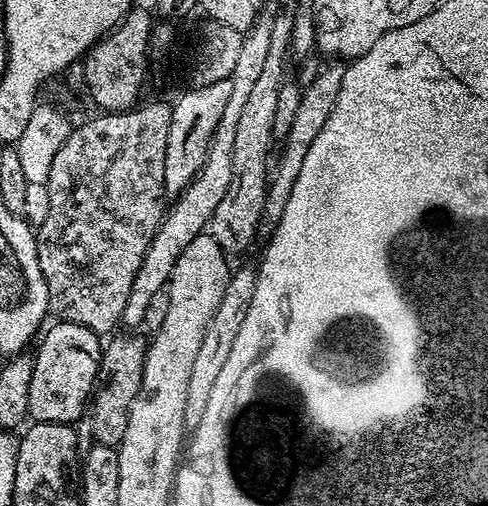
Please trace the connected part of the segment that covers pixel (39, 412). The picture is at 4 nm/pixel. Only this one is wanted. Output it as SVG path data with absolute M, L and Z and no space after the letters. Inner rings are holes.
M58 321L48 329L37 342L38 353L33 354L32 387L28 387L30 417L35 422L51 421L57 425L77 423L91 404L104 345L99 334L88 327L80 327L80 323Z

